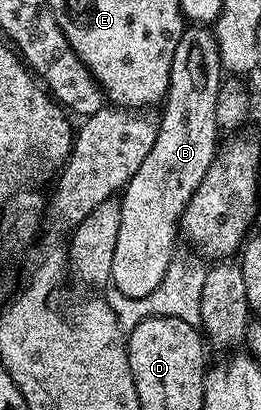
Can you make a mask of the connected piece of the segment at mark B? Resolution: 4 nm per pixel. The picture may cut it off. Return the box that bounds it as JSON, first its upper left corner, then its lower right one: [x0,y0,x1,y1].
[110,24,223,300]

